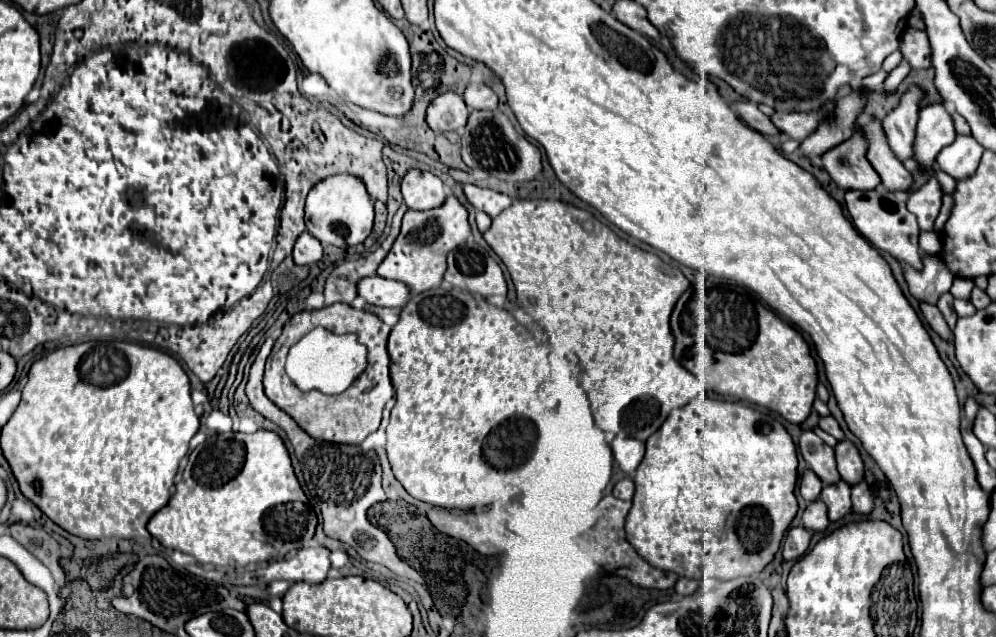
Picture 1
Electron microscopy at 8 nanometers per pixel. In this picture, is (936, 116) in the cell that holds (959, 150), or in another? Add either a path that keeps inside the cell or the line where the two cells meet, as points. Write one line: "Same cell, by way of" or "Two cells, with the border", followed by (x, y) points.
Two cells, with the border (936, 168), (936, 157), (938, 157), (940, 151), (942, 151), (944, 147), (951, 145), (955, 141), (957, 135)

